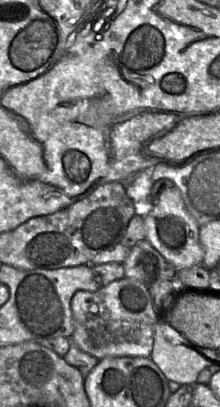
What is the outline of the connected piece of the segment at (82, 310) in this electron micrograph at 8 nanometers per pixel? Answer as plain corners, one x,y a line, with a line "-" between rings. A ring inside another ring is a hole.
124,277
94,292
77,291
71,300
74,332
71,339
82,351
98,360
105,357
150,357
155,324
161,317
155,311
147,285

